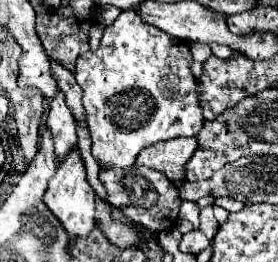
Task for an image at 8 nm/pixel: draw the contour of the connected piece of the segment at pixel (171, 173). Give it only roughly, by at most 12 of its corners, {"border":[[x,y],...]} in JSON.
{"border":[[175,138],[145,148],[137,166],[185,178],[197,150],[195,138]]}

